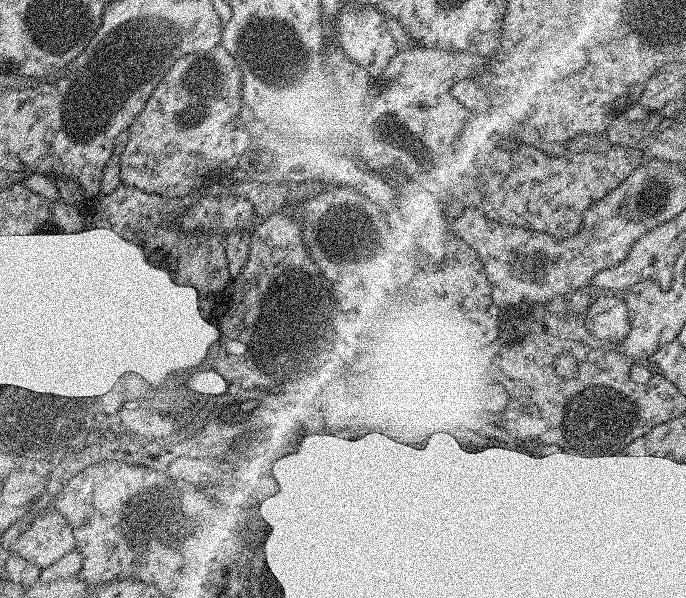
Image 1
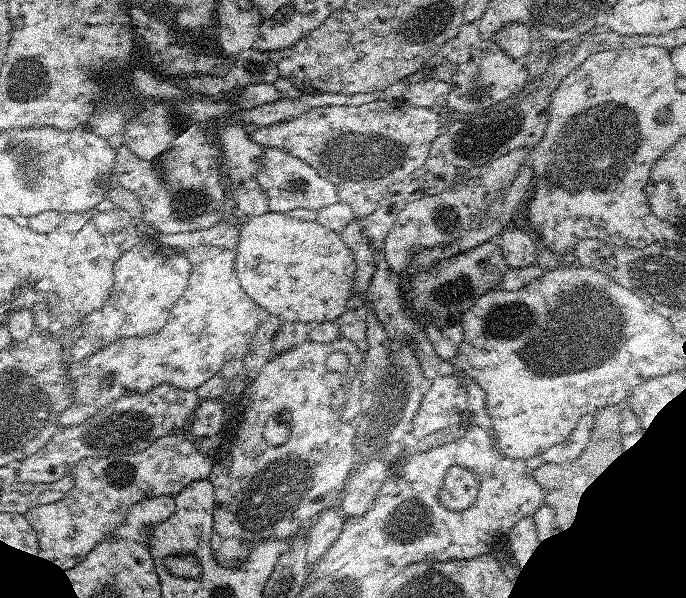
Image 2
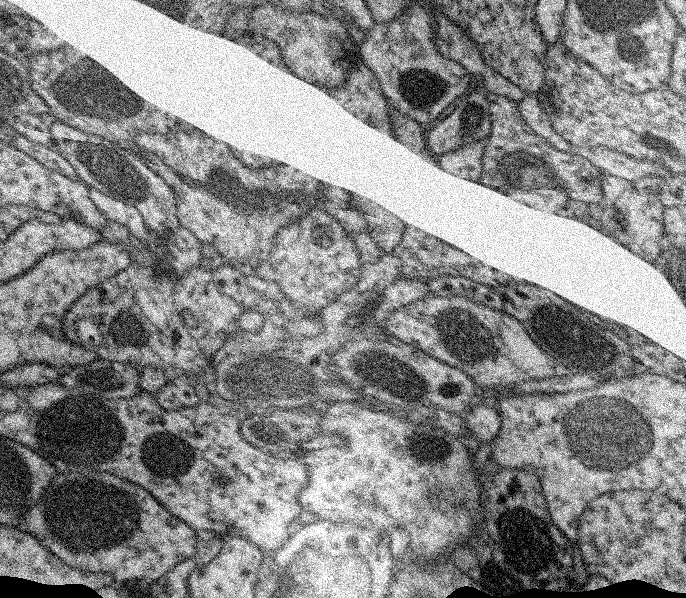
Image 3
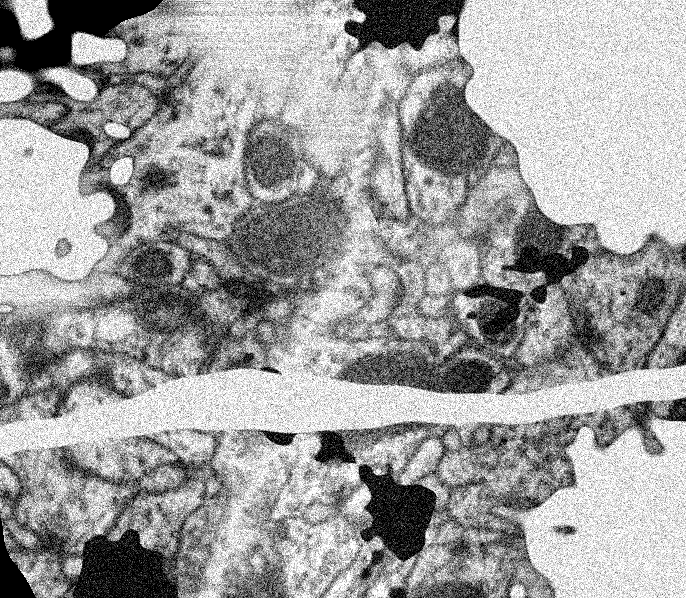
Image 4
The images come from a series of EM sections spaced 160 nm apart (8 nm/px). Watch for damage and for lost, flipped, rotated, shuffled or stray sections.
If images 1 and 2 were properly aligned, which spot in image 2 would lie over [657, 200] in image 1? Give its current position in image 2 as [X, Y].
[80, 402]

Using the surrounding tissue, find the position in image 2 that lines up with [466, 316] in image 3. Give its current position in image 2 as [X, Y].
[426, 200]

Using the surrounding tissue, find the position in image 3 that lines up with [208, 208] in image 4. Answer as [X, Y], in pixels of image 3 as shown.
[195, 423]

